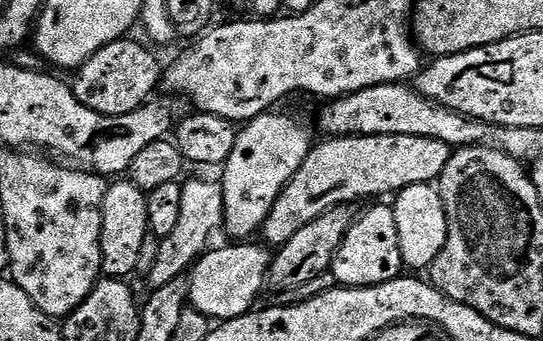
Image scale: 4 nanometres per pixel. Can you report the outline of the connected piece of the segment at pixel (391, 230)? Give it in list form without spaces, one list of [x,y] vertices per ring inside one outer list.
[[[375,202],[363,217],[356,219],[344,236],[338,250],[335,252],[329,271],[335,276],[336,285],[344,288],[368,288],[381,282],[395,280],[404,271],[401,258],[401,246],[397,238],[397,218],[394,207],[387,202]]]

